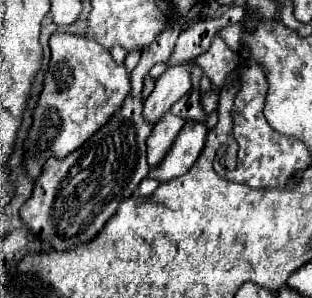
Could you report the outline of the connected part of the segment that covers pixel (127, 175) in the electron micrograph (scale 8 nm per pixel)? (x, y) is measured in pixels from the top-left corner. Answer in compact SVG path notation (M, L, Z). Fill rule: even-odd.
M175 20L169 24L169 28L165 28L141 54L139 64L135 66L133 74L131 74L131 84L133 84L133 92L131 96L125 100L125 104L121 106L121 110L101 128L93 134L93 138L89 138L81 148L77 148L75 152L71 152L65 158L49 158L45 162L45 172L41 172L41 176L35 182L33 194L31 198L21 206L21 220L43 240L49 240L51 246L55 250L69 250L81 244L91 242L101 228L107 224L107 220L117 212L117 204L125 198L129 198L139 182L147 176L149 172L149 164L145 158L145 140L151 132L151 124L147 124L141 116L143 110L143 100L141 100L141 88L143 88L143 76L157 64L157 62L167 62L169 56L173 54L173 46L175 40L181 32L181 24Z

